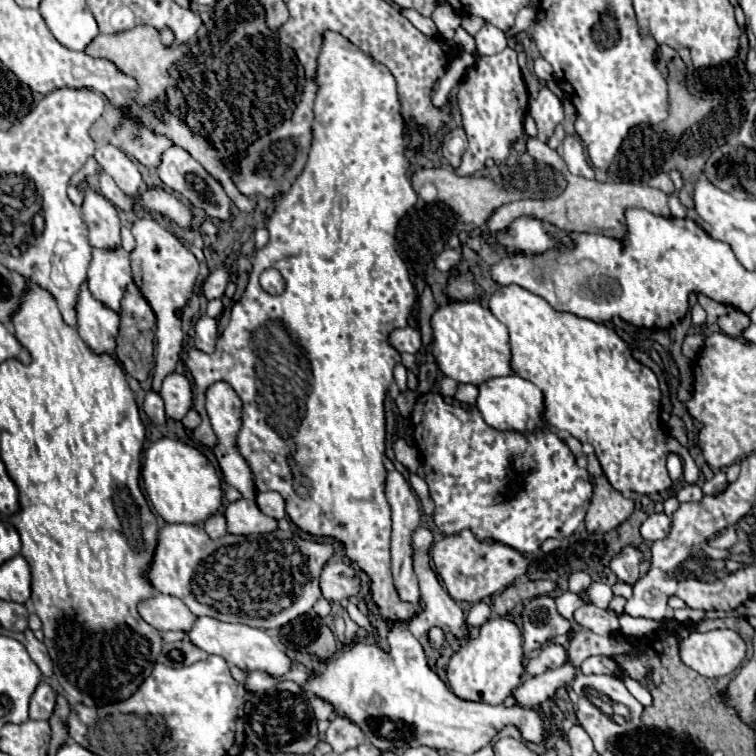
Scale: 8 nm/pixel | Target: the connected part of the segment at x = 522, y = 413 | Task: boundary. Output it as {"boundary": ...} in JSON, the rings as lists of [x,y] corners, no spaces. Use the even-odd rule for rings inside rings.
{"boundary":[[[510,374],[500,378],[490,378],[488,382],[482,382],[478,386],[478,398],[476,406],[484,418],[484,422],[498,430],[530,430],[542,426],[542,392],[528,380]]]}

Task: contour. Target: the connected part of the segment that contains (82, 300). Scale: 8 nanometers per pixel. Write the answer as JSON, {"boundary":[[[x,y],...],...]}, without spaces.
{"boundary":[[[88,282],[80,286],[76,300],[76,328],[82,340],[94,352],[110,352],[114,356],[114,336],[118,334],[118,312],[102,304],[88,290]]]}

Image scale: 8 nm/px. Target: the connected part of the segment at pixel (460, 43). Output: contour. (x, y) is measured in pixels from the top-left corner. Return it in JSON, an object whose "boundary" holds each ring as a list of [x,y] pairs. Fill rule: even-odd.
{"boundary":[[[458,28],[458,30],[456,30],[454,42],[456,42],[456,46],[458,46],[462,52],[468,52],[468,54],[476,54],[476,52],[478,52],[474,38],[472,38],[464,28]]]}

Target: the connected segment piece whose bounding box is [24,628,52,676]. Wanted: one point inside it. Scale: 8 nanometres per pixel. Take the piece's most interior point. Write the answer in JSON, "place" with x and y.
{"place":[37,650]}

